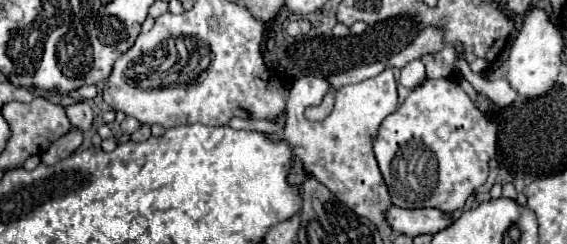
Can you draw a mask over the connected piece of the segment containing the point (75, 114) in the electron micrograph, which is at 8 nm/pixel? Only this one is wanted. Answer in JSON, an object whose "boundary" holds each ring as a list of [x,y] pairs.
{"boundary":[[[73,104],[67,108],[67,116],[71,120],[71,124],[79,130],[89,130],[93,126],[93,112],[89,108],[89,104]]]}

